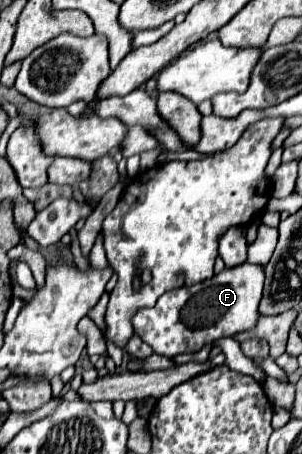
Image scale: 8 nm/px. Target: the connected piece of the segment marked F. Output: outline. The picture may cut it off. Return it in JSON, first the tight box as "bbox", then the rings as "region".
{"bbox":[132,265,264,357],"region":[[[238,265],[224,269],[192,287],[172,289],[164,293],[156,307],[138,309],[132,317],[134,335],[148,343],[156,355],[174,357],[178,353],[200,351],[206,343],[218,341],[222,337],[232,337],[240,331],[248,331],[258,321],[258,303],[262,299],[264,269],[260,265]]]}

